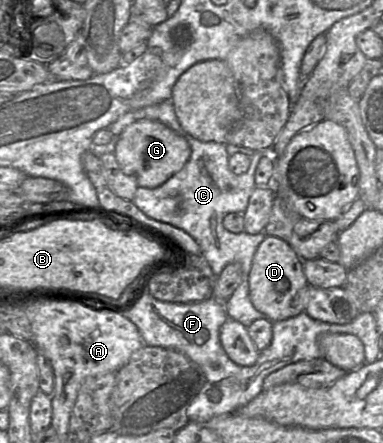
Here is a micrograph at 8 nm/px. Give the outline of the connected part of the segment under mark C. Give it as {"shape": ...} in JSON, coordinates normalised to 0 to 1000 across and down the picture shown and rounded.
{"shape":[[[446,226],[332,253],[279,291],[303,312],[332,284],[368,269],[415,273],[478,307],[499,330],[499,352],[480,377],[420,420],[402,427],[360,422],[345,456],[386,490],[475,517],[504,535],[561,623],[572,623],[595,596],[627,594],[632,637],[587,684],[595,718],[621,725],[642,740],[666,722],[692,718],[692,711],[671,702],[653,677],[648,639],[658,587],[674,555],[692,540],[692,524],[668,530],[637,521],[611,528],[585,515],[582,492],[595,481],[640,481],[650,447],[668,424],[666,388],[676,363],[695,345],[705,348],[705,341],[666,341],[650,381],[637,393],[611,393],[598,381],[601,352],[590,325],[527,321],[486,300],[465,273]]]}

